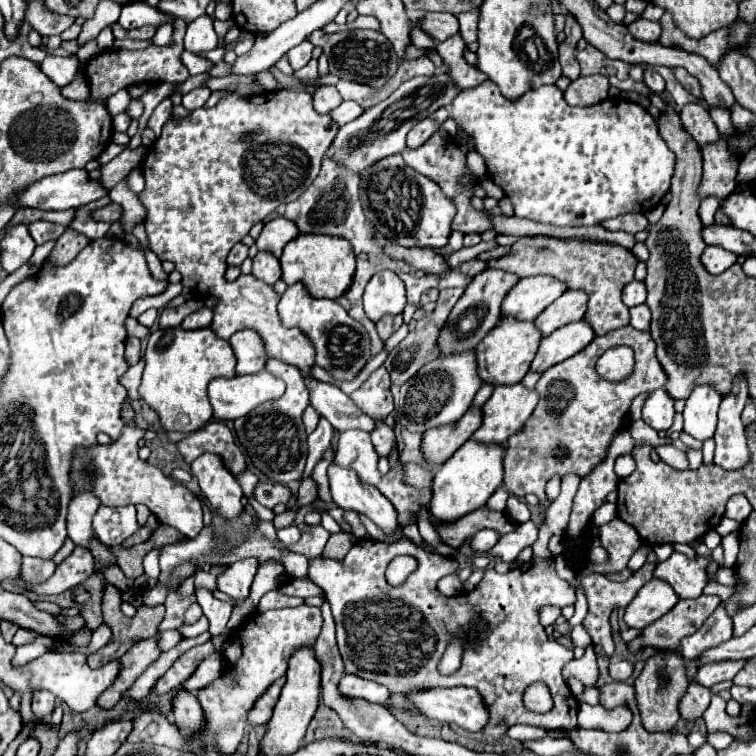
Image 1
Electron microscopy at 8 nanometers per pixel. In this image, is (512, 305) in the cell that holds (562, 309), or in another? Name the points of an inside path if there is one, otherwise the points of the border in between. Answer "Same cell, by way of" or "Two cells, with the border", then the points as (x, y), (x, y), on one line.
Two cells, with the border (534, 322), (567, 290)

